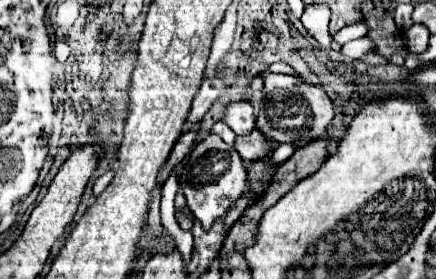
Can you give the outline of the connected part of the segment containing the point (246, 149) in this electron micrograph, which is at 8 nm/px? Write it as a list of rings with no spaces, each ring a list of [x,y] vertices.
[[[253,130],[247,136],[237,136],[235,150],[241,154],[243,160],[257,162],[259,158],[265,158],[271,152],[271,144],[263,134],[259,134],[259,130]]]

